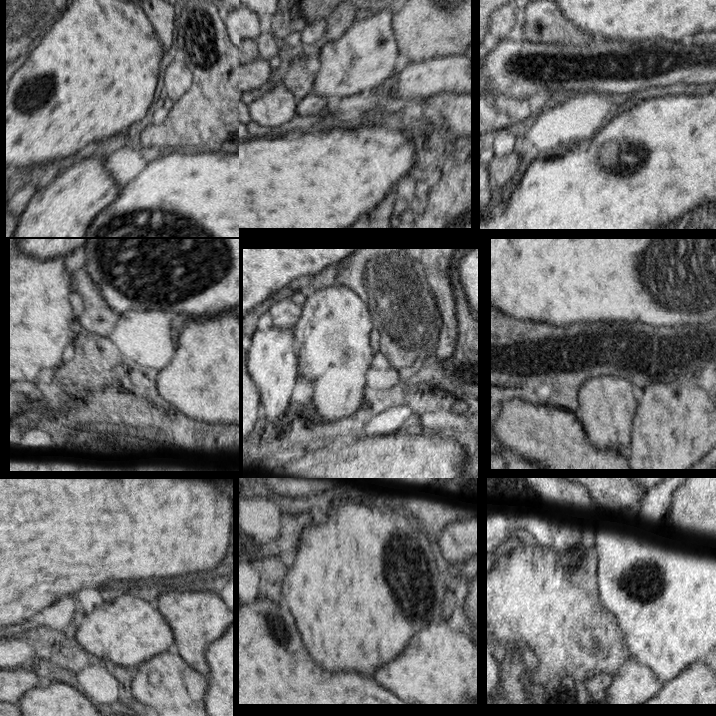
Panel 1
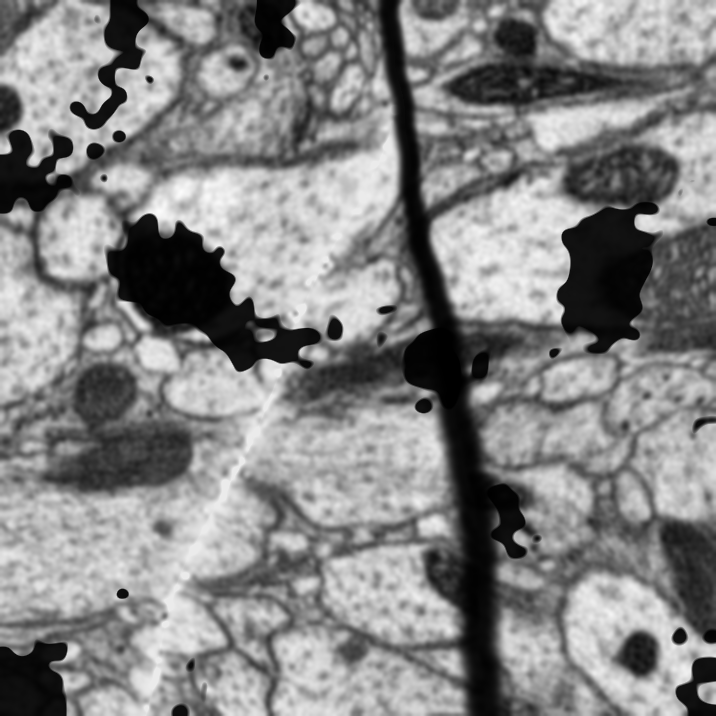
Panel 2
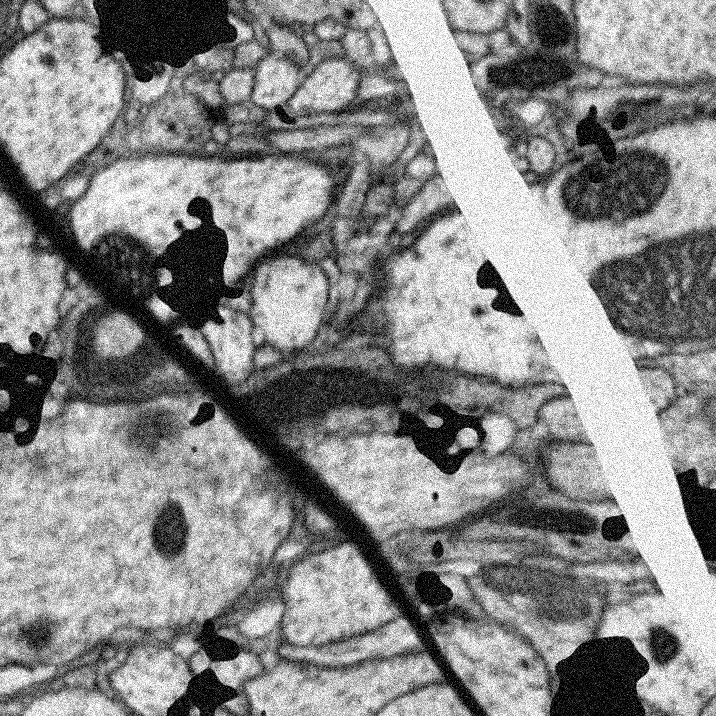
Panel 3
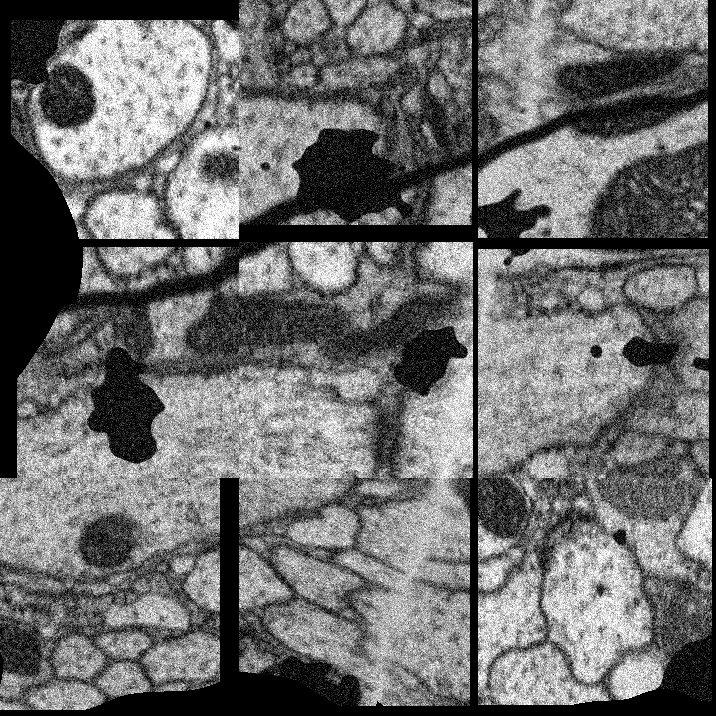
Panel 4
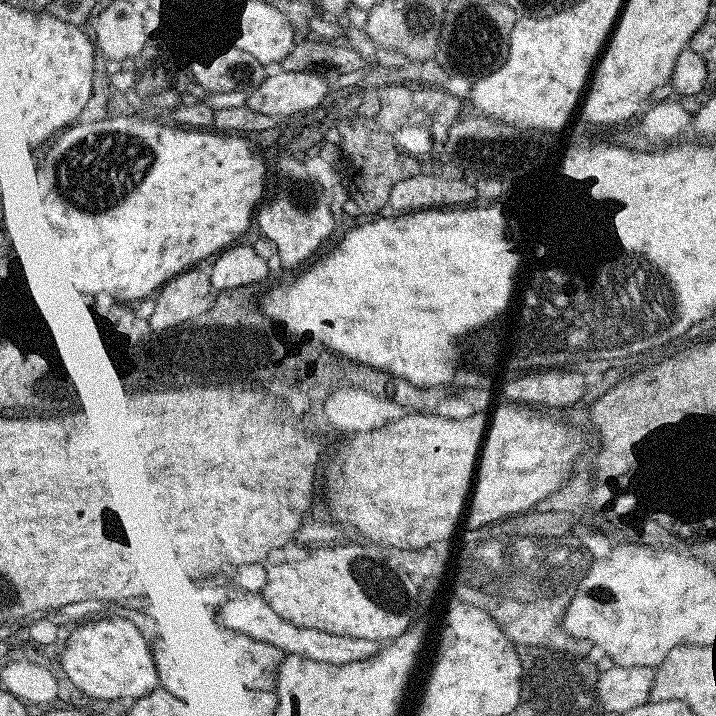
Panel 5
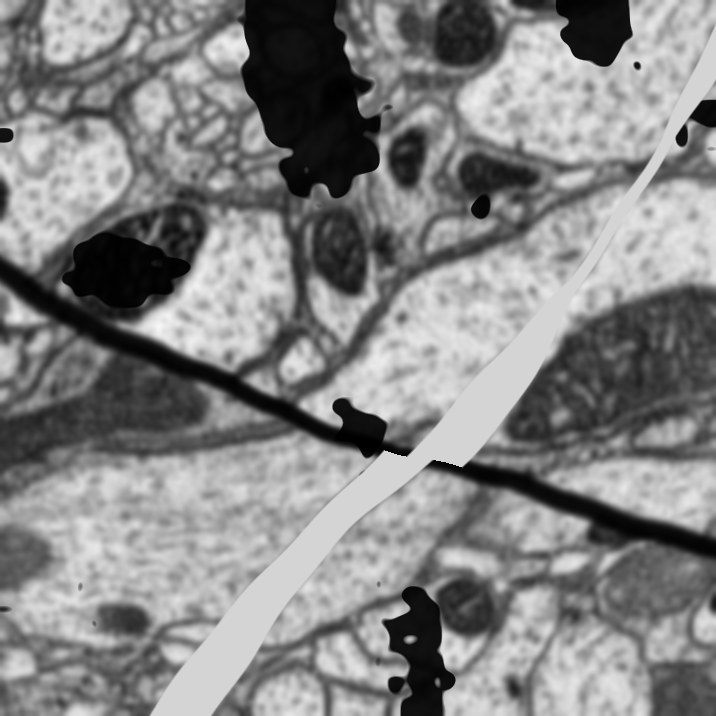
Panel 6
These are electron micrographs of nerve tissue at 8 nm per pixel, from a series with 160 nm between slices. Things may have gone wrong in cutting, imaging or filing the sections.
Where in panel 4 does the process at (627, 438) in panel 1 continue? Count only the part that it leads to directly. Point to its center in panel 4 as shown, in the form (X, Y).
(660, 289)

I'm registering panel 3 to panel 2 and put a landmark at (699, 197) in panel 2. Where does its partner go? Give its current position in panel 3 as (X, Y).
(687, 199)

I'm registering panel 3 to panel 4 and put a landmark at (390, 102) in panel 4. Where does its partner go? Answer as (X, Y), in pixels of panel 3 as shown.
(314, 170)

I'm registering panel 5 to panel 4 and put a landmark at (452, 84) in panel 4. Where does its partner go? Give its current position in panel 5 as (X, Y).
(383, 137)

